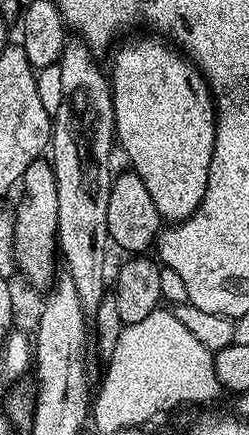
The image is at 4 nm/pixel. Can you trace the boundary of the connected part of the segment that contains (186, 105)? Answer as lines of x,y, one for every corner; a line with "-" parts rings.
148,36
132,44
122,45
112,60
110,83
116,119
114,140
119,151
121,148
128,155
128,160
132,163
129,164
131,171
136,172
142,182
146,182
146,190
154,201
154,206
158,206
161,221
179,222
189,220
194,210
198,210
208,189
218,113
208,81
199,68
171,43

